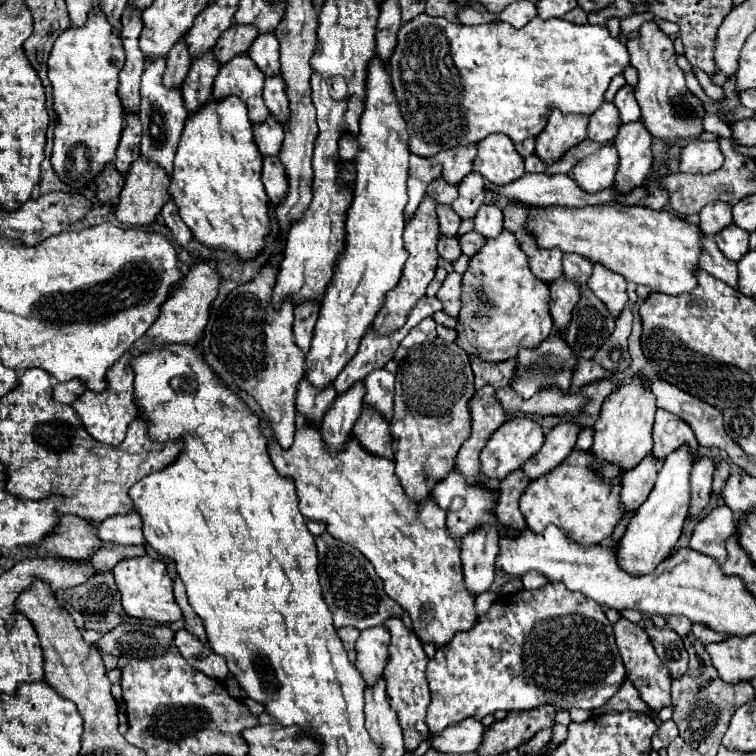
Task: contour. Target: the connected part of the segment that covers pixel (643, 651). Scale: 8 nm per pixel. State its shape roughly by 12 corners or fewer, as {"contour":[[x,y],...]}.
{"contour":[[625,618],[613,632],[627,680],[653,710],[671,704],[669,670],[647,632]]}

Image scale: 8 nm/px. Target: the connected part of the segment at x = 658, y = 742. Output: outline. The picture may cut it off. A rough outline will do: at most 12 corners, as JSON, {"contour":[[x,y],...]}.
{"contour":[[673,720],[663,722],[653,736],[653,750],[667,748],[679,736]]}

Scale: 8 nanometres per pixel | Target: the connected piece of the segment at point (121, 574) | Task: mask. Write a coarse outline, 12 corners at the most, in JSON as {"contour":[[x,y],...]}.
{"contour":[[163,560],[115,568],[123,610],[161,624],[181,618]]}

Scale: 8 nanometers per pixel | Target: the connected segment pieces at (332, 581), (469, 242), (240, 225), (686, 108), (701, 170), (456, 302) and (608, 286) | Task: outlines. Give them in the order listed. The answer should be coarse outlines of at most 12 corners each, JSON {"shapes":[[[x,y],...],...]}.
{"shapes":[[[315,536],[335,628],[413,628],[357,548]],[[467,232],[459,238],[461,250],[473,256],[485,242],[479,232]],[[245,102],[187,116],[169,194],[195,240],[253,258],[287,180]],[[645,22],[627,42],[635,98],[665,144],[699,138],[705,110],[673,40]],[[691,140],[681,152],[681,172],[721,168],[719,142]],[[449,272],[437,298],[443,312],[457,318],[461,274]],[[593,264],[587,286],[619,316],[627,282],[603,264]]]}

